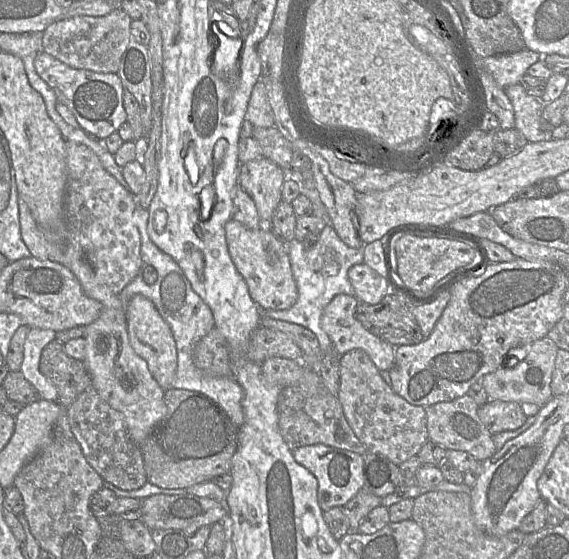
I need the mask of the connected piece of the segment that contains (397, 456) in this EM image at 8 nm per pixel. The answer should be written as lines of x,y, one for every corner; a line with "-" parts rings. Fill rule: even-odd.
353,349
340,357
339,391
337,398
345,418
354,434
366,448
366,452
380,454
396,465
418,455
422,446
429,440
425,407
411,405
396,394
382,379
370,357
361,349

